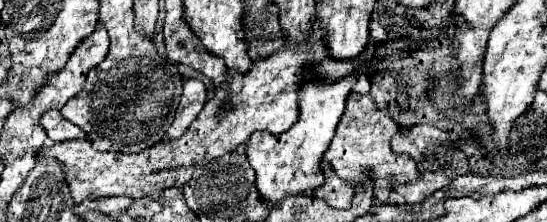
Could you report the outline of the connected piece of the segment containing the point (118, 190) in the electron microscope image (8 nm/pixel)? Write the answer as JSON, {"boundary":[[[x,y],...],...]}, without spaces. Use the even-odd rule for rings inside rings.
{"boundary":[[[450,16],[440,28],[402,28],[392,26],[388,30],[388,36],[382,40],[384,52],[374,54],[372,58],[356,58],[356,60],[332,60],[328,52],[324,52],[324,40],[298,44],[294,48],[284,48],[270,58],[254,64],[252,72],[248,74],[232,74],[226,76],[222,88],[216,90],[214,98],[206,102],[200,116],[192,122],[190,130],[170,142],[160,142],[152,148],[142,150],[140,154],[122,154],[122,152],[96,152],[88,140],[66,140],[58,142],[50,148],[42,148],[40,154],[44,158],[56,158],[56,162],[64,168],[64,178],[70,186],[70,194],[74,204],[80,204],[82,200],[96,200],[102,196],[128,196],[128,198],[140,198],[140,196],[160,196],[164,188],[184,186],[194,172],[194,166],[206,164],[214,158],[224,156],[226,152],[234,152],[240,144],[248,142],[252,132],[262,130],[270,134],[280,134],[292,128],[298,116],[296,108],[296,88],[300,88],[300,68],[304,64],[316,64],[316,72],[324,76],[324,80],[340,80],[340,76],[350,76],[352,72],[362,74],[364,66],[370,64],[370,60],[376,60],[376,64],[370,68],[368,76],[374,76],[378,70],[388,68],[388,64],[394,58],[404,58],[414,50],[414,44],[420,44],[424,40],[434,40],[444,34],[448,28],[456,28],[456,24],[464,24],[460,16]],[[396,40],[412,40],[408,46],[394,44]],[[230,98],[232,108],[224,108],[224,102]],[[190,168],[190,174],[184,174],[184,170]]]}

